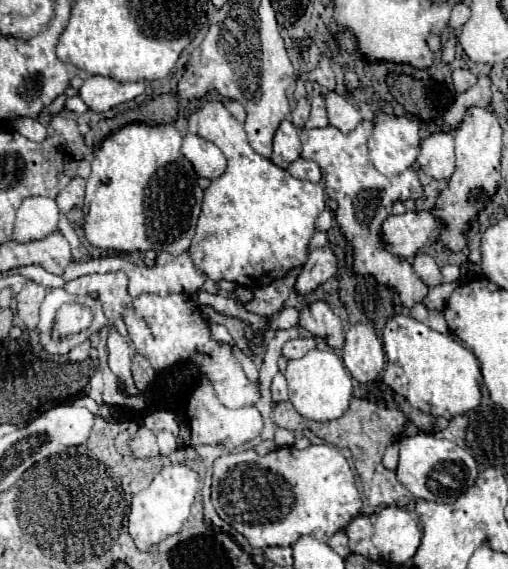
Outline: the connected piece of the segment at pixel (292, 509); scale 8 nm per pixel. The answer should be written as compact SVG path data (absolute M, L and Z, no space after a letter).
M320 443L306 449L278 447L266 455L244 449L218 457L212 505L252 547L290 547L302 535L328 541L362 511L362 497L346 457L334 445Z

